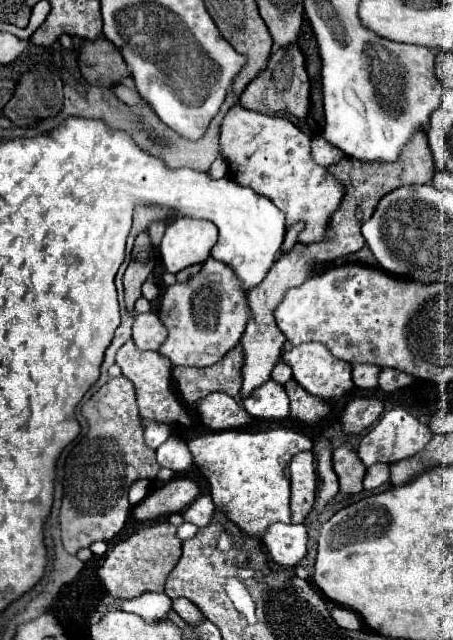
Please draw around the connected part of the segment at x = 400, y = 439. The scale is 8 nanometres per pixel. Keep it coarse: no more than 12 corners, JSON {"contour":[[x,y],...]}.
{"contour":[[402,408],[384,412],[362,438],[364,466],[420,452],[430,426]]}

